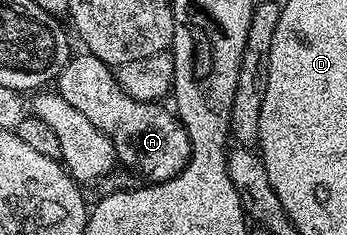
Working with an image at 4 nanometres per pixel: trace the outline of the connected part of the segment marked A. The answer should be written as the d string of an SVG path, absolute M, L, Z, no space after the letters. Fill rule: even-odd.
M89 52L75 53L64 64L56 79L56 92L76 112L92 120L108 140L112 140L114 157L119 167L138 175L150 184L167 182L186 167L190 159L190 137L182 121L169 105L161 101L136 100L124 92L117 73L107 62Z

